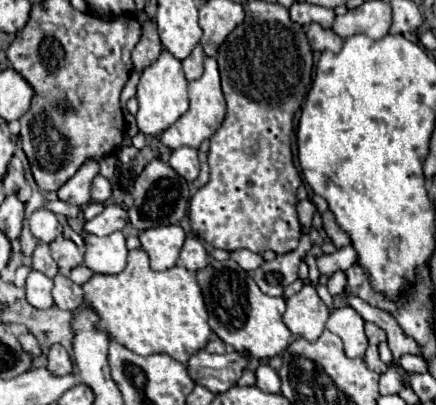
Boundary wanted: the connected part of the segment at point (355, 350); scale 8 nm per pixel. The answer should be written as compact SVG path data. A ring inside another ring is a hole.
M352 306L338 308L330 314L326 328L344 342L344 354L348 358L364 356L368 340L364 336L364 320Z

